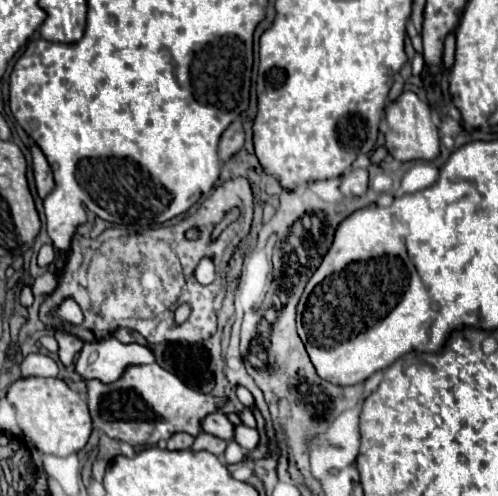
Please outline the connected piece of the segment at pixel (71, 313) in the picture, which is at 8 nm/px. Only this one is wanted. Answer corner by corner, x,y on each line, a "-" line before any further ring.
66,298
58,306
58,310
54,310
54,316
58,316
64,322
70,322
70,324
80,324
82,322
82,310
78,308
78,304
72,298

